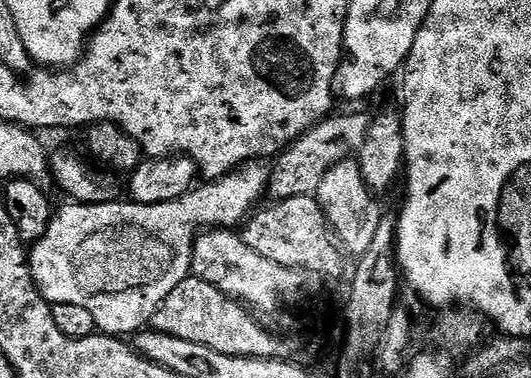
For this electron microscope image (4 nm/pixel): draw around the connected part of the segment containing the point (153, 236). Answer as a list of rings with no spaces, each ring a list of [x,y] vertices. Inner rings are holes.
[[[241,167],[225,177],[212,180],[210,183],[203,183],[207,185],[200,184],[198,187],[192,189],[190,193],[186,193],[181,199],[170,201],[169,203],[161,203],[160,205],[137,205],[134,203],[126,203],[127,205],[115,205],[116,203],[69,203],[71,205],[65,206],[60,213],[58,210],[58,212],[52,216],[51,222],[49,223],[49,231],[47,231],[39,241],[34,242],[33,248],[29,253],[31,273],[35,276],[35,284],[38,285],[39,289],[43,292],[43,298],[51,305],[72,304],[78,307],[85,307],[86,310],[93,313],[97,330],[102,331],[104,334],[127,335],[123,333],[129,333],[129,335],[135,335],[139,333],[140,330],[154,318],[156,311],[163,306],[163,301],[169,295],[169,291],[173,291],[173,287],[177,287],[177,283],[181,283],[187,277],[192,276],[191,257],[195,254],[195,242],[200,236],[201,231],[210,230],[212,227],[235,227],[235,224],[238,226],[240,222],[260,204],[260,202],[258,203],[258,195],[250,193],[250,191],[243,186],[249,184],[251,181],[250,175],[246,173],[247,171],[246,168]]]

